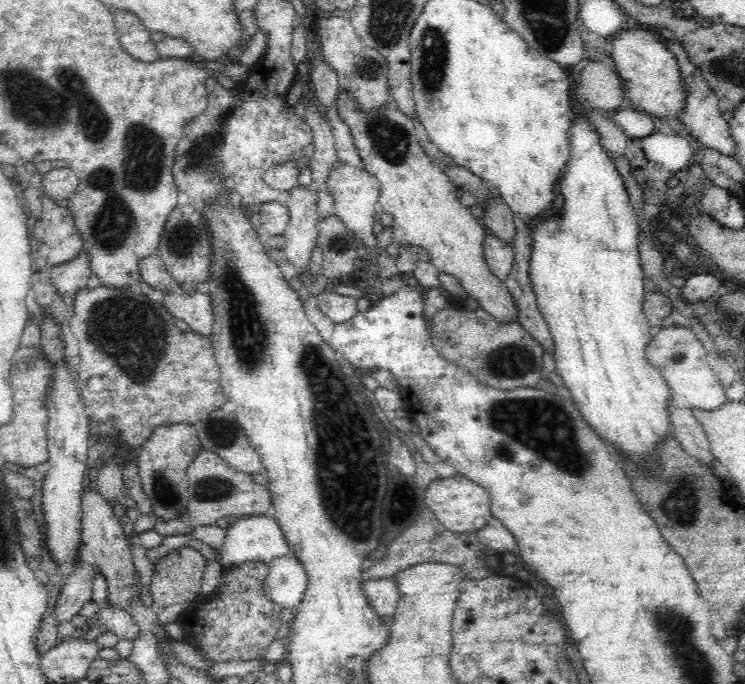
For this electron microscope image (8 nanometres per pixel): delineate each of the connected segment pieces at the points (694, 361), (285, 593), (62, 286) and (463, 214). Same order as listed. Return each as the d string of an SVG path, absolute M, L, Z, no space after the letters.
M680 325L658 328L652 332L645 351L648 363L658 368L668 383L670 397L676 408L712 411L728 400L725 388L709 365L706 349L691 329Z
M289 554L274 558L269 565L269 573L263 584L265 595L283 609L298 606L306 586L308 577L302 563Z
M84 251L78 254L78 258L62 265L50 267L50 283L56 287L60 297L69 294L75 297L75 292L88 284L90 278L90 265L88 254Z
M341 89L336 98L336 105L338 105L338 116L342 117L342 121L350 127L354 145L358 149L364 169L382 185L378 208L382 209L384 213L392 215L394 219L392 222L393 243L400 248L412 245L422 247L430 255L429 263L436 267L438 273L450 274L460 281L462 288L471 298L471 306L484 309L502 324L517 322L519 311L510 291L497 276L494 276L485 260L483 243L489 232L481 221L473 218L468 208L460 202L458 188L449 180L449 176L436 167L432 159L421 148L418 136L414 131L413 119L402 114L394 102L388 106L380 106L375 110L362 112L357 107L355 98L349 92Z

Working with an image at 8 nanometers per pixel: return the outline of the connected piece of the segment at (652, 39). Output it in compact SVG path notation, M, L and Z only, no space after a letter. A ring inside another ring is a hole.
M626 28L613 35L612 51L610 56L615 62L616 72L622 79L625 96L630 98L631 106L651 115L655 121L660 118L679 118L682 108L686 106L686 91L682 84L682 75L678 66L676 55L658 40L649 28Z

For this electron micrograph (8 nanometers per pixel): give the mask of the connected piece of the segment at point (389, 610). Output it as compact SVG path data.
M393 577L366 580L361 589L378 616L392 616L396 612L401 592Z

